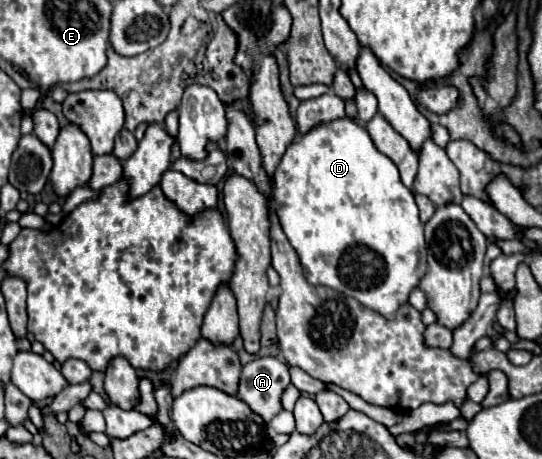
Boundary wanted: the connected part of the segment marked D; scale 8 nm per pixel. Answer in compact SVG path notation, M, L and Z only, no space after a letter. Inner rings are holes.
M336 119L322 123L292 141L274 173L274 199L280 225L296 249L310 285L324 285L358 299L364 307L392 319L398 307L408 303L408 295L418 287L426 273L426 241L424 225L418 219L414 193L400 181L396 165L376 151L368 131L352 119ZM362 245L374 253L368 265L368 275L342 273L340 263L350 247Z

